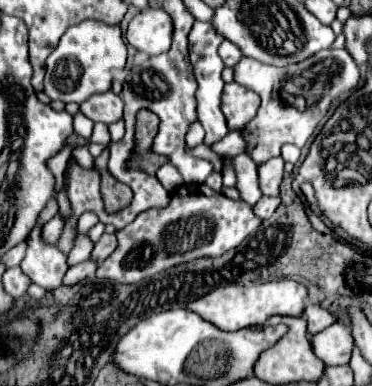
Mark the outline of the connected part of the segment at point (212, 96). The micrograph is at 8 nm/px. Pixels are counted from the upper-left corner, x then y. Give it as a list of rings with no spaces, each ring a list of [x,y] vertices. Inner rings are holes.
[[[196,21],[192,31],[190,31],[190,35],[188,35],[188,39],[190,39],[190,61],[194,65],[194,77],[198,81],[198,93],[196,93],[196,99],[198,99],[198,119],[202,123],[204,131],[206,131],[204,143],[210,147],[210,145],[220,141],[228,133],[224,115],[220,111],[220,97],[222,97],[222,87],[224,87],[224,81],[222,81],[220,73],[224,69],[224,63],[220,61],[218,47],[220,47],[220,41],[224,41],[224,37],[220,37],[220,33],[216,33],[216,29],[212,29],[210,23]]]

